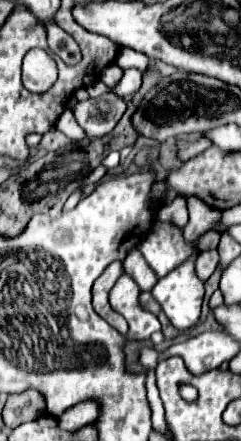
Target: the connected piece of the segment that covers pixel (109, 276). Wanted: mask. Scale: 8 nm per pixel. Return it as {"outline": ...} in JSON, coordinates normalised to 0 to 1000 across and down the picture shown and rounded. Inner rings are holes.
{"outline":[[[465,594],[432,617],[423,626],[390,639],[382,649],[382,689],[390,689],[390,703],[465,739],[481,744],[498,757],[523,757],[531,753],[531,735],[523,726],[465,703],[465,694],[448,689],[448,667],[456,667],[456,653],[481,644],[481,635],[515,621],[506,612],[506,594]]]}

